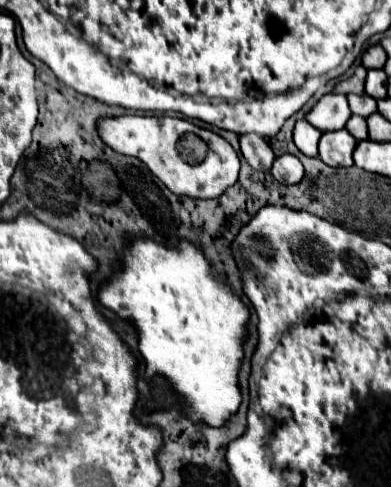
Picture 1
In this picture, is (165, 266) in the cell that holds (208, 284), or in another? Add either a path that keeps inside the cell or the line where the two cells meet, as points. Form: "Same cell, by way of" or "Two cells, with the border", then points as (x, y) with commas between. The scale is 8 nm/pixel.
Same cell, by way of (187, 276)

